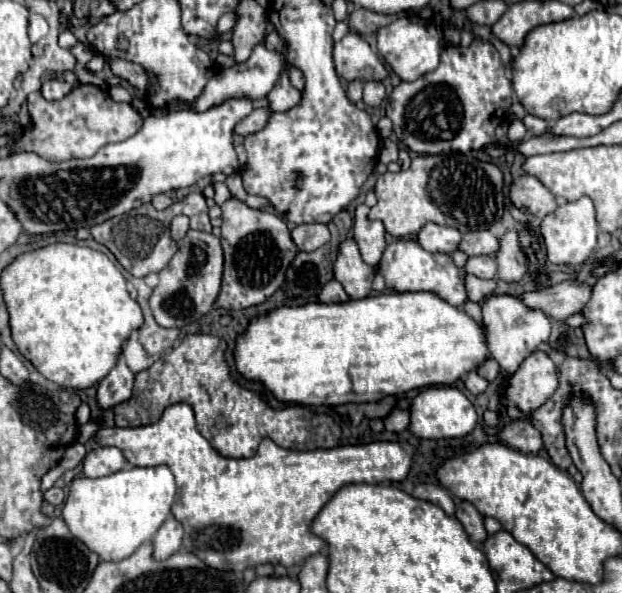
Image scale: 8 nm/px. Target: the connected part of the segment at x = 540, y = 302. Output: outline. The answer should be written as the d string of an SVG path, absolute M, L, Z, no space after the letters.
M563 281L551 285L549 289L539 289L521 295L529 305L547 313L549 319L563 321L575 313L581 313L583 307L591 301L591 287L581 281Z

